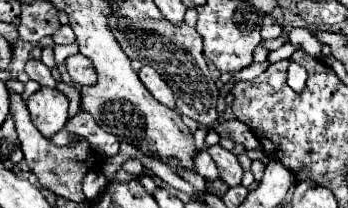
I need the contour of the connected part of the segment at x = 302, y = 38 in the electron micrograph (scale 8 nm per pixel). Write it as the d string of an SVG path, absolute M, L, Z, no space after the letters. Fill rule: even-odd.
M293 28L289 41L313 57L321 56L322 44L305 28Z

